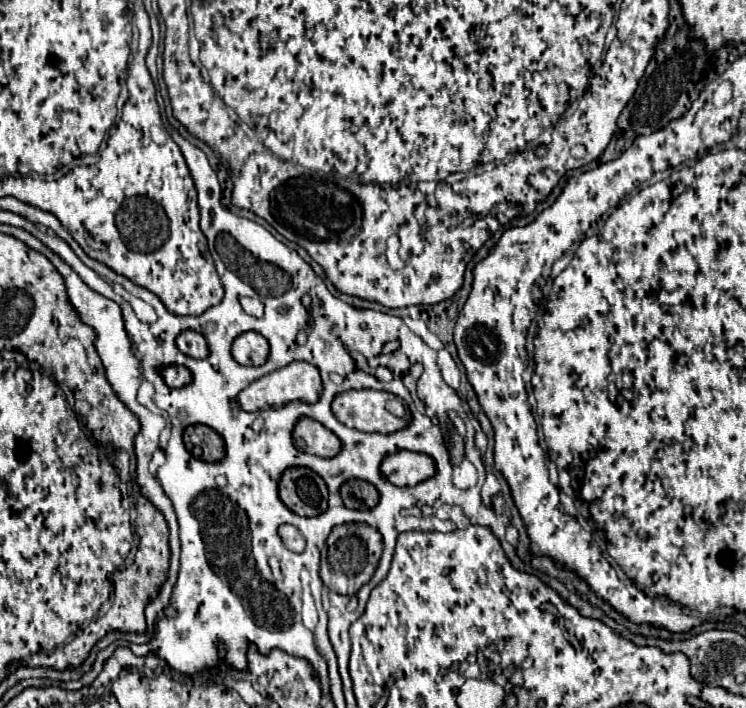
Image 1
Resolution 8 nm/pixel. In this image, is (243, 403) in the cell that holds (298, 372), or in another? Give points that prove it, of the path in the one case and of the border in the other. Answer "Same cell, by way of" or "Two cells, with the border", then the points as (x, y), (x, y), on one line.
Same cell, by way of (266, 381)

